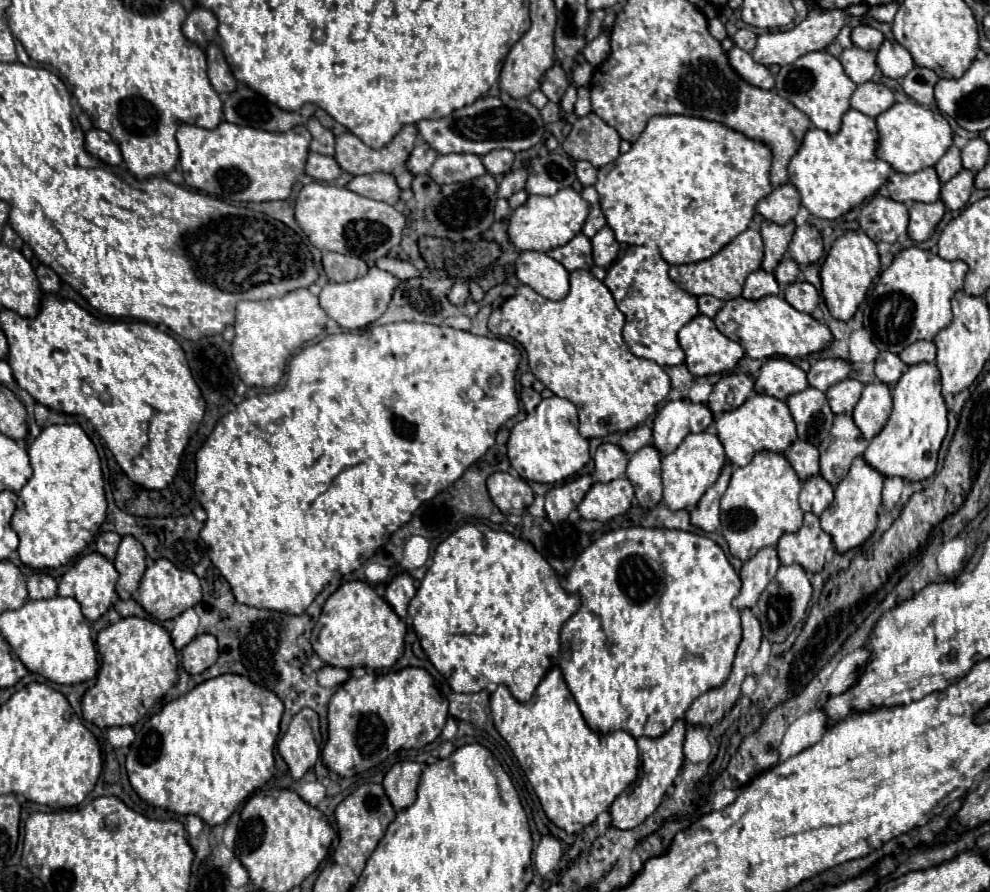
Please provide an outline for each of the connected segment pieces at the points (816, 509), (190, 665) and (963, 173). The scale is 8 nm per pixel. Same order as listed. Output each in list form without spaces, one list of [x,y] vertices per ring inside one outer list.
[[[816,474],[802,482],[800,508],[804,512],[814,512],[816,516],[820,516],[830,506],[832,498],[834,498],[834,486],[822,474]]]
[[[200,634],[182,650],[182,666],[188,674],[200,674],[218,658],[218,642],[214,634]]]
[[[960,170],[952,180],[942,184],[940,200],[946,204],[946,208],[960,210],[966,206],[972,186],[974,186],[974,174],[970,170]]]

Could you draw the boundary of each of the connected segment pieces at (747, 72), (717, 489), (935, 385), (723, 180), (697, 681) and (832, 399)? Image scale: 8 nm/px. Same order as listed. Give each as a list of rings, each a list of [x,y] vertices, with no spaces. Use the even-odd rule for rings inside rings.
[[[734,46],[730,52],[730,64],[734,66],[734,70],[752,86],[764,88],[764,90],[772,90],[774,88],[774,76],[770,74],[770,70],[764,64],[758,64],[748,52],[740,50],[738,46]]]
[[[728,460],[726,466],[722,468],[718,480],[706,490],[706,494],[700,498],[700,502],[690,508],[690,520],[694,526],[698,526],[704,532],[714,532],[718,528],[718,506],[720,506],[720,498],[726,492],[728,480],[732,474],[732,462]]]
[[[920,362],[910,366],[892,388],[894,408],[886,426],[870,440],[864,460],[884,476],[900,476],[906,480],[924,480],[936,470],[938,450],[948,430],[948,410],[940,386],[940,370],[936,364]]]
[[[652,116],[632,148],[598,170],[594,188],[600,194],[606,222],[618,242],[654,242],[668,264],[690,264],[714,256],[748,228],[756,202],[772,192],[768,178],[770,160],[770,150],[764,144],[718,122],[692,116]]]
[[[630,526],[630,528],[618,528],[604,532],[598,540],[594,540],[574,562],[572,570],[566,576],[564,590],[576,592],[582,598],[580,610],[562,626],[560,632],[560,656],[558,656],[558,666],[564,674],[564,680],[574,696],[574,700],[580,706],[580,712],[586,720],[586,724],[594,730],[600,732],[612,732],[612,730],[626,730],[634,738],[638,736],[662,736],[666,734],[672,724],[680,718],[684,718],[686,710],[690,704],[704,694],[710,688],[716,688],[724,684],[724,680],[730,674],[732,660],[736,654],[736,648],[742,638],[742,626],[740,626],[740,610],[732,606],[732,600],[740,592],[740,576],[736,574],[734,566],[728,562],[724,550],[708,536],[694,534],[694,532],[684,532],[684,530],[668,530],[668,528],[644,528],[644,526]],[[590,618],[598,618],[598,624],[592,624]],[[588,636],[588,642],[582,644],[582,638]]]
[[[846,378],[846,380],[830,386],[826,396],[828,396],[832,412],[834,414],[852,414],[856,402],[860,400],[862,388],[864,388],[862,382],[852,380],[852,378]]]

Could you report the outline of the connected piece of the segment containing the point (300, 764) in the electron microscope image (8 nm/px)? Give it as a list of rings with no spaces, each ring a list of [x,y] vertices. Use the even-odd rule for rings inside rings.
[[[312,708],[300,710],[286,734],[278,742],[278,752],[286,760],[294,780],[300,780],[306,770],[310,770],[320,754],[320,722],[318,714]]]

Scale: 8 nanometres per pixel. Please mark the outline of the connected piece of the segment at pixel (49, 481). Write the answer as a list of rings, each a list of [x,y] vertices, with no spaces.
[[[58,424],[58,426],[44,428],[28,448],[28,456],[30,456],[34,474],[26,482],[26,486],[20,490],[16,512],[12,516],[12,528],[20,538],[18,554],[20,554],[20,560],[30,568],[38,568],[38,570],[58,568],[62,564],[68,564],[76,554],[80,554],[94,540],[102,522],[106,520],[108,504],[104,496],[100,456],[92,440],[80,428],[80,424]]]

